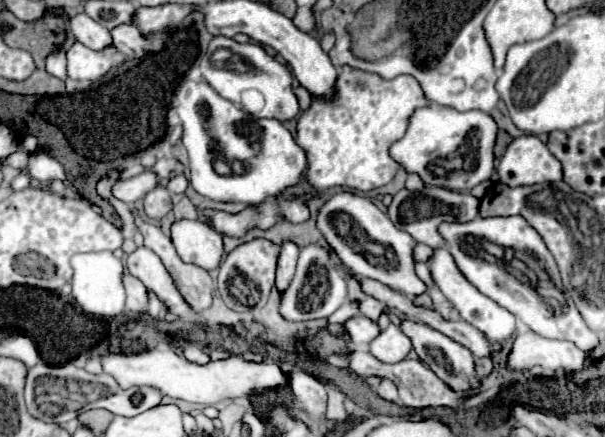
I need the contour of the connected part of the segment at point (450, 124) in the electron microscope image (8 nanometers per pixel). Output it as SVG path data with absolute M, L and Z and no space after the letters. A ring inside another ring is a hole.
M431 103L413 111L405 135L391 143L389 155L407 173L419 175L425 185L451 191L471 191L481 181L487 181L495 169L493 147L497 131L497 121L485 111L473 109L459 113L453 107Z

